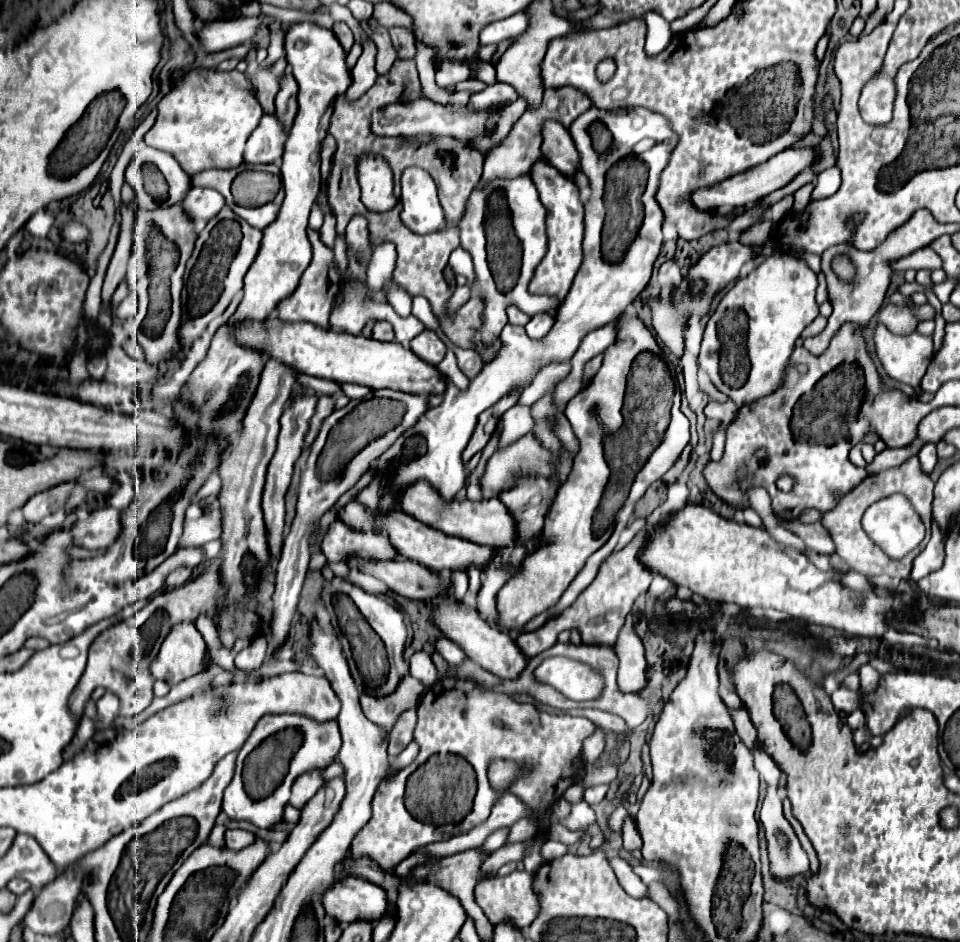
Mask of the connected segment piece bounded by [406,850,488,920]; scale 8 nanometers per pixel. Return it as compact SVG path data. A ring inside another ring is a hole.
M470 850L470 852L460 852L456 856L450 856L450 858L440 858L430 864L420 864L418 868L412 868L406 880L428 882L438 888L444 888L462 902L462 906L468 910L468 914L474 920L488 920L482 908L474 900L478 868L480 868L480 852Z

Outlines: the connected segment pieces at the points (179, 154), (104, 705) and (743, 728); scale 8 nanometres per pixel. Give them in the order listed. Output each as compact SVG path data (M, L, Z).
M216 70L188 72L186 78L160 100L158 118L146 134L146 144L174 154L188 176L210 168L230 170L240 166L244 140L262 116L262 106L256 94L250 94L250 84L246 74L238 70L222 74Z
M106 692L98 702L96 702L96 706L98 706L98 714L100 714L100 722L102 722L102 726L110 726L110 722L118 716L118 712L120 712L120 700L114 696L114 694L110 694L110 692Z
M738 708L738 710L732 710L732 722L734 722L734 728L738 732L738 736L750 744L750 748L754 748L754 742L756 742L756 728L754 724L750 722L750 716L744 708Z

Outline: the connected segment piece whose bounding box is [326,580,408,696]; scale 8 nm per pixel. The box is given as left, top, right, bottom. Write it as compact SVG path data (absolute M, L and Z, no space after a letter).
M332 580L332 582L326 582L326 588L328 588L328 590L332 590L332 592L348 594L348 596L354 600L354 604L358 606L358 610L364 614L364 618L368 620L368 624L374 628L374 632L382 638L382 642L384 642L384 646L386 646L386 652L388 652L390 672L388 672L386 680L384 680L380 686L372 688L372 694L376 694L376 696L386 696L386 694L394 692L396 684L400 682L400 678L406 674L406 668L408 668L406 658L402 656L402 654L404 654L404 642L406 642L406 626L404 626L402 612L400 612L400 610L396 610L394 606L390 606L388 602L384 602L382 598L378 598L378 596L374 596L374 594L364 592L360 586L352 584L352 582L348 582L348 580Z

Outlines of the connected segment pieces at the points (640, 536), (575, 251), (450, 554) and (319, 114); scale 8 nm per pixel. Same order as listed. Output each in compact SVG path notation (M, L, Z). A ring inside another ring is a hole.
M644 528L634 536L634 540L624 550L614 552L608 560L602 562L596 580L576 598L576 602L570 608L566 608L558 618L548 620L542 628L520 634L516 638L516 646L522 650L522 654L528 658L538 656L540 652L552 648L558 642L558 634L562 630L570 630L570 628L576 628L584 636L582 642L588 646L612 646L618 638L622 622L632 612L634 600L640 596L640 592L648 590L654 578L654 574L648 572L638 560L640 548L644 548Z
M544 158L534 162L530 176L532 176L536 190L540 194L540 200L548 212L548 218L546 218L548 252L534 272L534 278L530 282L530 294L554 294L554 296L560 296L560 300L564 300L564 296L568 294L568 290L572 286L576 272L582 266L582 258L584 258L584 252L582 252L584 206L578 198L578 186L574 182L570 182L566 176L562 176L560 172L556 172L556 168L552 168Z
M358 500L348 502L344 508L338 510L338 520L344 522L346 526L350 526L356 532L376 532L376 534L384 534L392 548L408 558L414 560L418 564L424 564L426 568L434 570L434 572L442 572L442 570L466 570L470 564L480 564L482 568L494 558L496 550L494 548L484 548L480 544L472 544L468 540L462 540L458 536L448 536L440 530L434 530L422 522L418 522L416 518L400 512L400 510L388 510L388 512L370 512L366 510L364 504L360 504Z
M314 22L292 24L290 30L286 32L286 56L288 56L288 64L292 66L292 74L300 86L300 90L298 90L298 114L296 114L294 124L290 128L288 142L284 148L284 156L282 156L282 184L284 184L286 198L280 206L276 220L264 230L264 238L260 244L260 252L256 256L256 262L252 264L252 268L248 270L248 274L244 278L244 298L242 298L234 318L230 320L230 324L246 320L246 318L264 320L276 308L278 300L288 296L288 292L292 292L292 288L296 288L296 282L300 280L304 268L310 264L312 248L310 248L310 240L306 236L306 228L308 228L308 214L310 214L312 204L316 202L318 192L320 192L322 140L326 138L328 128L330 128L330 118L334 114L334 102L352 86L352 74L350 74L350 68L346 64L348 52L342 48L342 44L338 42L338 38L332 30L326 30Z

